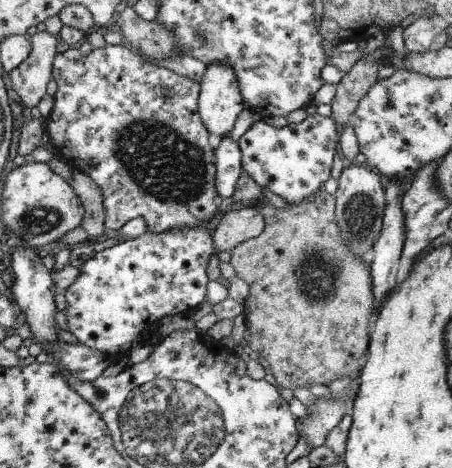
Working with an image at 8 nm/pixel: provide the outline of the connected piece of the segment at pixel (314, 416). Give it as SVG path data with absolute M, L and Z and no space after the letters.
M339 378L327 384L331 398L316 397L307 414L297 419L298 436L307 442L309 448L321 446L327 432L331 430L345 414L350 416L352 399L356 394L349 378Z

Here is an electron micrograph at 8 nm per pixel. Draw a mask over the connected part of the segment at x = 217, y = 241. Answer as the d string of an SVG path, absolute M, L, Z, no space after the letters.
M256 205L231 209L222 216L211 236L215 246L214 258L220 252L229 253L244 240L255 238L263 227L264 222Z

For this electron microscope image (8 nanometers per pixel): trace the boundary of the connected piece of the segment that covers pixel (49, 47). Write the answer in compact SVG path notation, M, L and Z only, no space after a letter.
M41 31L30 36L29 56L6 75L10 88L27 108L37 106L45 95L45 86L52 79L52 62L57 44L55 36Z

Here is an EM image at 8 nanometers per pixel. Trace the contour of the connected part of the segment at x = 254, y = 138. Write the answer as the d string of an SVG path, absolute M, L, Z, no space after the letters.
M317 113L306 115L297 124L291 123L281 128L256 121L236 141L241 152L242 171L260 189L279 196L289 204L299 204L305 198L315 196L329 178L333 155L337 152L338 131L331 117Z

